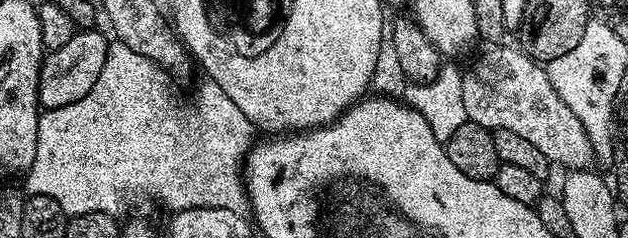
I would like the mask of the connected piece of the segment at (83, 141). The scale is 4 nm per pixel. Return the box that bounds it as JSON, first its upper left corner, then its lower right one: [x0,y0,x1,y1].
[26,43,254,218]

